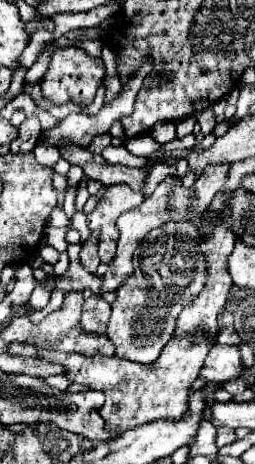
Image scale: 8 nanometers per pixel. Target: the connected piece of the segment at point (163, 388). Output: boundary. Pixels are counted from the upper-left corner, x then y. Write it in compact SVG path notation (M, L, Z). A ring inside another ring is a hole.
M202 325L200 333L192 331L186 337L172 337L160 357L152 363L134 363L118 357L84 357L76 353L64 351L44 351L42 357L52 363L62 363L68 369L68 379L72 383L80 383L90 389L100 389L105 395L105 403L100 410L104 419L112 419L112 427L116 421L122 421L126 429L138 427L146 421L154 421L156 417L178 419L188 411L188 391L190 385L198 379L200 369L204 365L206 351L216 343L216 337L208 335L208 327Z

